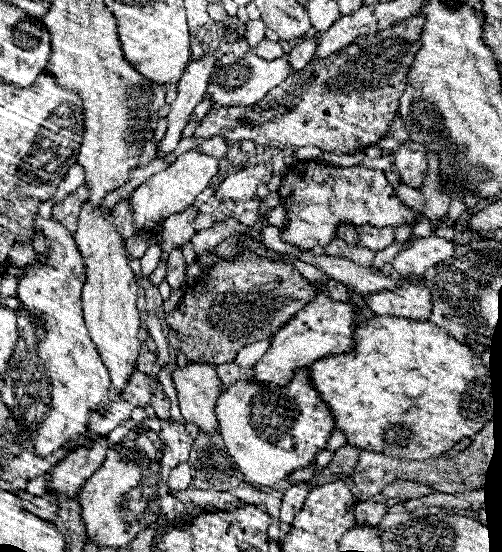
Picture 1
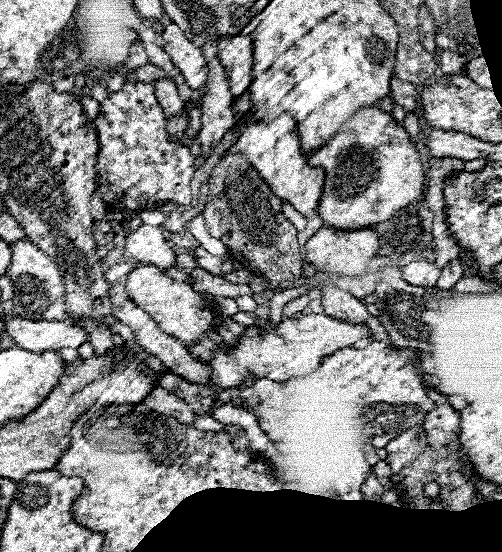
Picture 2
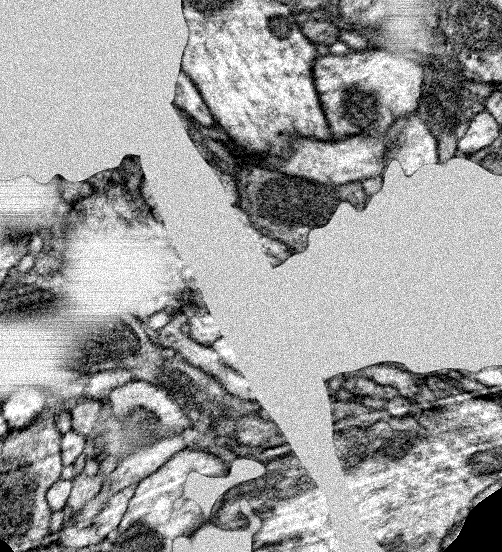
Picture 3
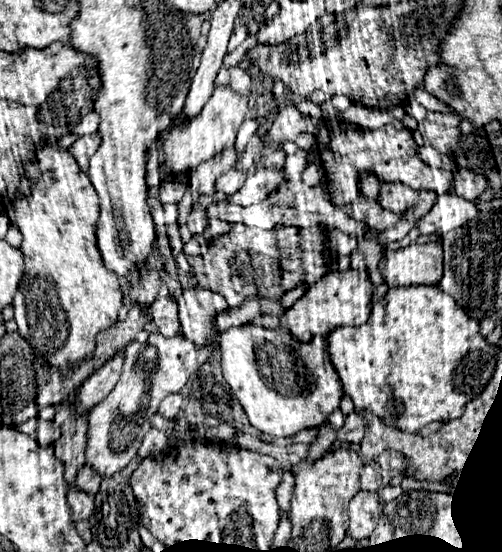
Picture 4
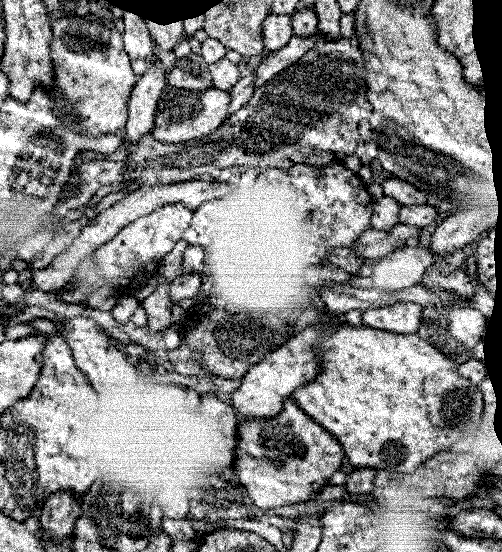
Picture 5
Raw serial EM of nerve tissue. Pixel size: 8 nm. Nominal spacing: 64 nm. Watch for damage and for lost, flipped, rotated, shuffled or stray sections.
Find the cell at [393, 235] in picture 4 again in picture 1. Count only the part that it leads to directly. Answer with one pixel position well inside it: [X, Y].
[386, 257]

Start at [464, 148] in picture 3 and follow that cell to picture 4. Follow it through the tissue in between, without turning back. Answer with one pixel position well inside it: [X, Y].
[170, 407]

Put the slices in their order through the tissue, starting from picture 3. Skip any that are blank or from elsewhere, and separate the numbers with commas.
3, 5, 2, 1, 4

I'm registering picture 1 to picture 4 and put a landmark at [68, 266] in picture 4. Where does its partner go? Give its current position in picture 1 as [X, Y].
[58, 334]

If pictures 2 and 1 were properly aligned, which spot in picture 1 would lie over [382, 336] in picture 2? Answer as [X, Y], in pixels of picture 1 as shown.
[116, 421]

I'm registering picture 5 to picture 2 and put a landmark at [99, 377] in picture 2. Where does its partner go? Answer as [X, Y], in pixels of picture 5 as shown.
[91, 163]

